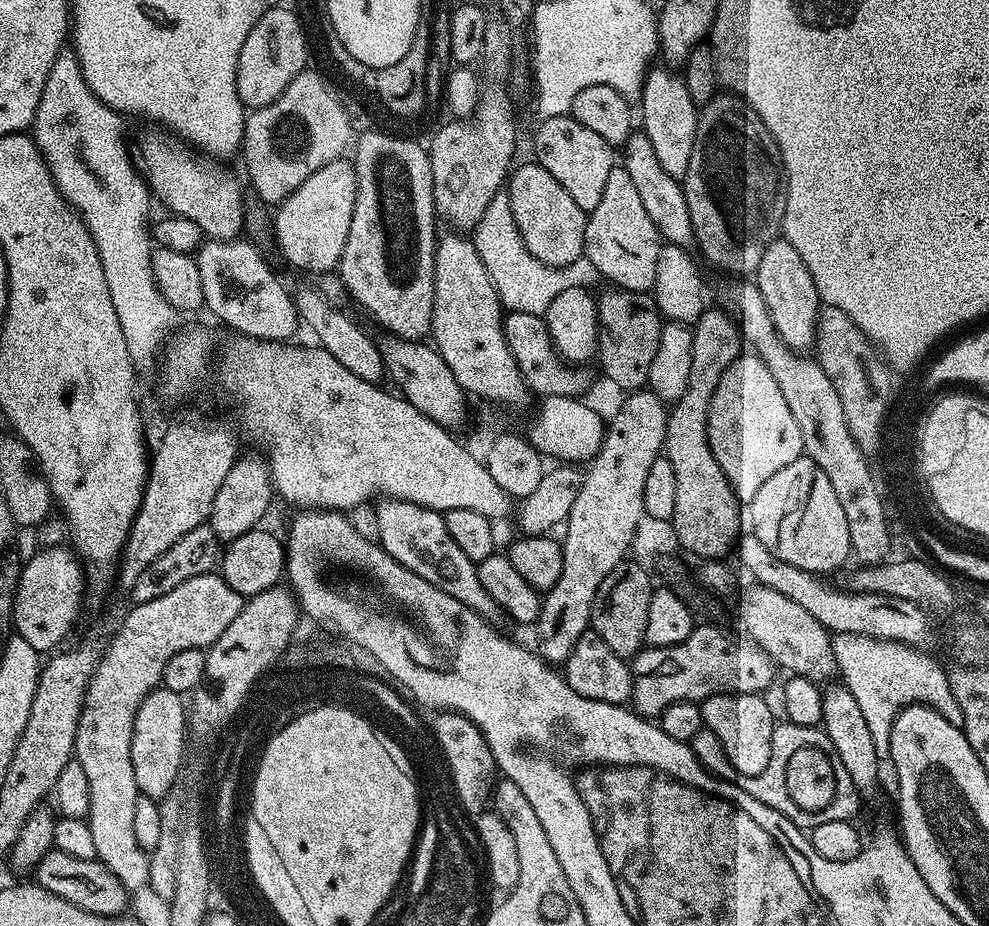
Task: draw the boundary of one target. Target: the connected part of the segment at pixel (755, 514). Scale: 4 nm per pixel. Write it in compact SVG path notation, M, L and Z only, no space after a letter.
M800 456L790 466L782 466L778 474L771 476L758 494L747 501L746 512L752 515L751 531L782 562L798 566L807 572L829 574L835 568L843 569L852 556L850 526L846 526L846 514L830 487L830 478L809 456Z

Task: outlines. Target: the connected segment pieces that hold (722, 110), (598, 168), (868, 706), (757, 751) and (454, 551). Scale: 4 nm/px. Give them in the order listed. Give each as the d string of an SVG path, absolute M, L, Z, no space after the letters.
M718 94L708 104L699 109L696 122L696 137L694 138L694 154L690 154L690 170L686 170L682 181L686 206L690 210L690 222L692 223L692 235L695 247L700 247L700 252L720 272L729 272L732 278L748 278L755 273L758 261L762 259L762 253L766 246L770 246L772 240L781 235L784 227L784 211L786 210L786 194L788 193L788 181L784 175L784 160L780 157L780 147L774 142L770 130L754 114L754 110L739 96L731 94Z
M572 115L546 116L539 121L536 133L532 136L532 148L536 151L535 163L540 164L557 180L574 198L574 202L586 214L602 202L602 190L606 187L606 178L610 178L610 170L617 167L618 156L614 153L613 145L606 142L594 130L582 126Z
M837 632L832 636L839 679L854 694L858 707L866 717L866 726L874 737L876 752L887 753L894 718L911 704L928 704L946 718L946 722L963 725L962 706L950 688L949 669L943 668L931 651L911 648L893 640L879 640L862 634Z
M721 694L711 696L708 700L700 704L700 712L704 716L704 727L708 728L722 742L722 750L726 758L738 770L747 776L758 776L766 770L766 762L770 762L770 742L772 741L772 730L774 719L772 720L772 708L764 701L763 695L757 694Z
M384 498L377 504L380 505L376 508L374 536L380 547L386 550L386 554L394 558L394 562L406 566L410 574L418 574L418 578L423 578L425 582L430 582L430 586L442 590L442 594L450 594L454 602L474 610L474 614L478 614L486 622L496 622L502 616L502 609L482 587L476 569L477 561L466 558L454 538L450 538L450 530L446 530L446 522L441 513L406 500Z

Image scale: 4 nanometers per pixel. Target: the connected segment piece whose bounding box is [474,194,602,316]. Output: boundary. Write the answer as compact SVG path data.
M507 195L495 196L486 206L486 212L477 222L474 229L474 243L482 258L482 266L486 266L486 274L494 282L494 290L498 294L501 305L508 312L521 312L544 316L550 302L562 294L562 290L571 288L595 289L596 283L601 283L602 277L598 266L590 262L588 256L581 256L575 264L567 264L565 268L548 268L522 242L522 234L518 230L518 222L514 222L514 214L510 210Z

